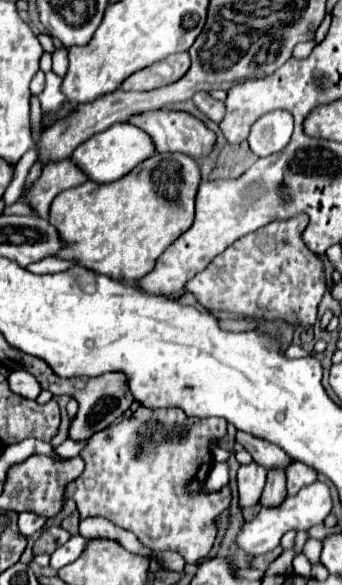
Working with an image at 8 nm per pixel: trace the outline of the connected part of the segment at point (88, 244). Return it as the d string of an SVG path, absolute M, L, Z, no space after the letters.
M155 152L147 160L143 160L135 170L125 174L123 178L109 184L95 184L87 180L79 188L63 190L51 204L49 222L57 228L59 238L63 242L63 250L55 256L63 260L75 260L81 266L107 274L113 280L139 280L147 272L151 272L155 260L163 254L163 250L175 242L185 230L193 224L193 206L195 194L199 186L199 166L193 158L185 154L159 154Z

